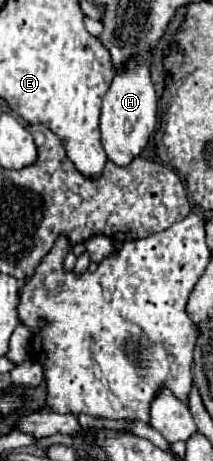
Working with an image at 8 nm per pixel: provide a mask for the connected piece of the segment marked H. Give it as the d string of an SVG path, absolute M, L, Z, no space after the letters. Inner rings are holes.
M145 58L131 60L125 64L125 72L115 74L109 92L105 94L101 108L101 144L105 148L107 158L117 166L129 166L133 158L141 154L147 146L157 124L157 96L151 82L149 68Z

